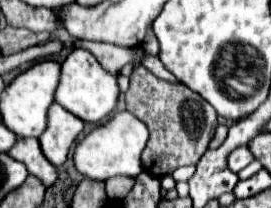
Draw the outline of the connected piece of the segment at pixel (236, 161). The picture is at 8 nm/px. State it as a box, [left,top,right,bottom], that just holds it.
[229,148,255,172]

